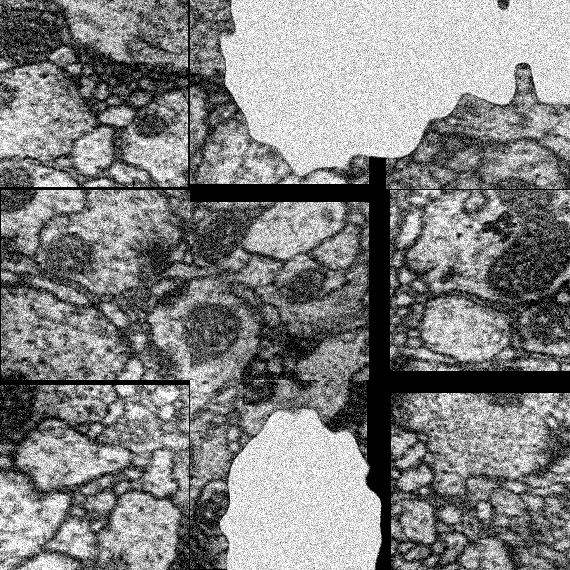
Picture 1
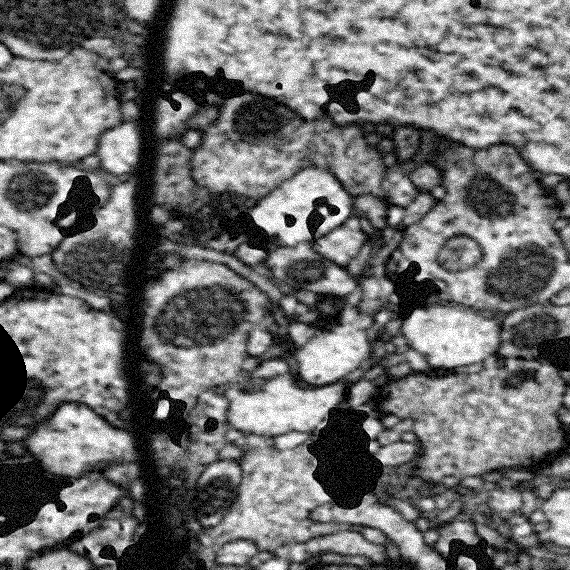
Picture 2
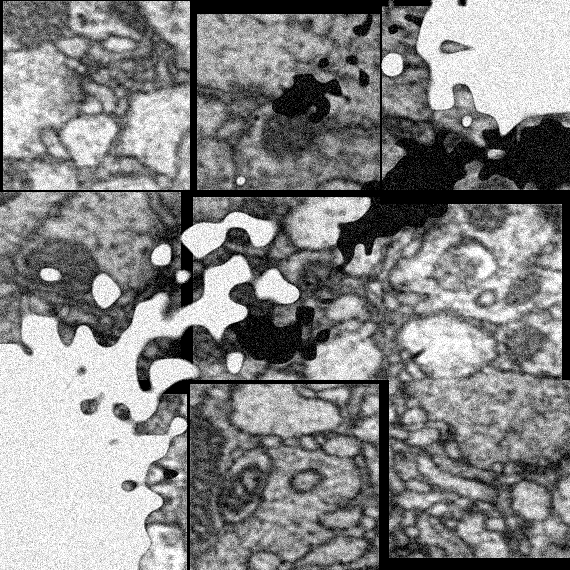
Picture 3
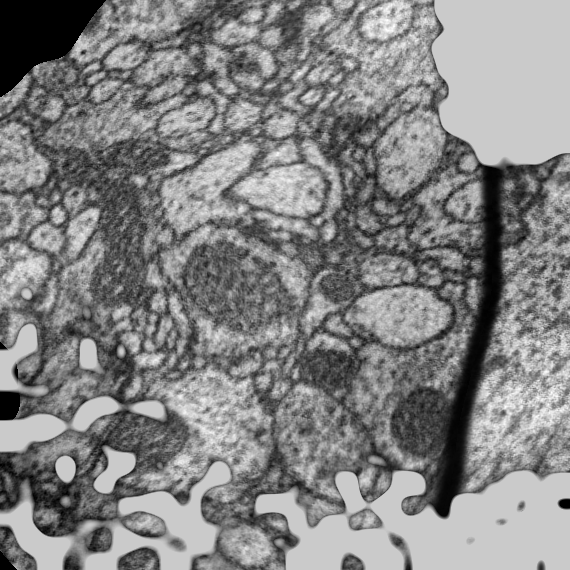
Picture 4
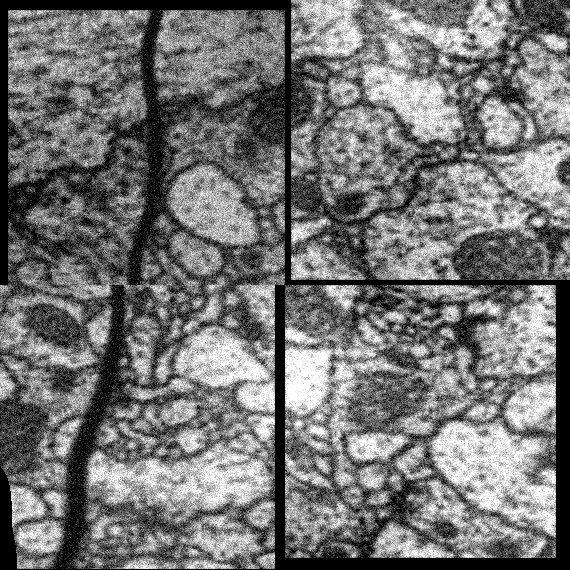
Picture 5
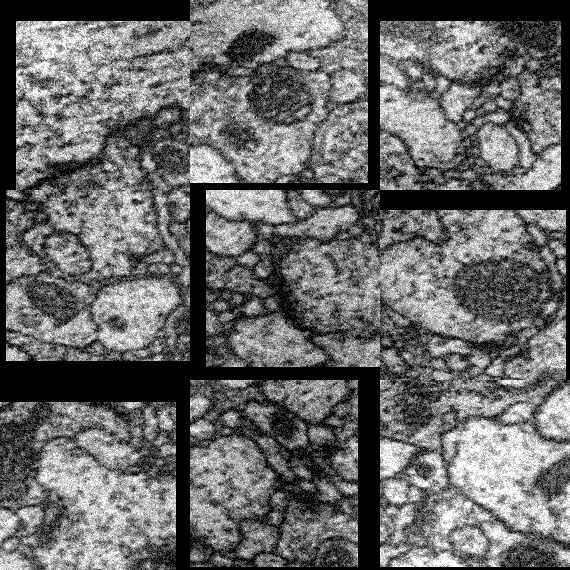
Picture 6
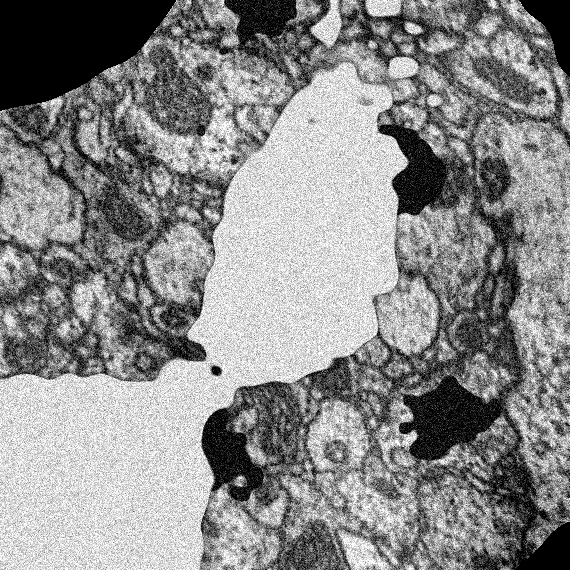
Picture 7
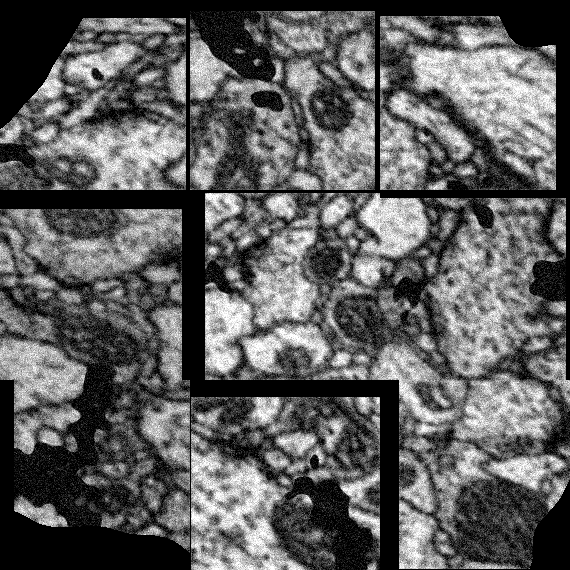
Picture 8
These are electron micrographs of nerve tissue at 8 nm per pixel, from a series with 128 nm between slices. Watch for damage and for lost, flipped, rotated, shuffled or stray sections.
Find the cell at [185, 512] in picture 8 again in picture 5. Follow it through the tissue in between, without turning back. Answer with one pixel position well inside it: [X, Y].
[227, 540]

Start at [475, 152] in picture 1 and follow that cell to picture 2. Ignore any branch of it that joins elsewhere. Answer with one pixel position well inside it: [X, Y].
[426, 178]

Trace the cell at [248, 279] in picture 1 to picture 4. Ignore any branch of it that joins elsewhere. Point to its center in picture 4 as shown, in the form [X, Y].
[335, 324]

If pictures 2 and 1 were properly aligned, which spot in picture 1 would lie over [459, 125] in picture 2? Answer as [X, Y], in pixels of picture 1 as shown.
[484, 123]

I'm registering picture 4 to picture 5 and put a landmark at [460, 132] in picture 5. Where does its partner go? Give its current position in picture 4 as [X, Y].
[266, 527]

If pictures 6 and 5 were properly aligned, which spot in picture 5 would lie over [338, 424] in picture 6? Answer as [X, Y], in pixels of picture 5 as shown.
[333, 414]

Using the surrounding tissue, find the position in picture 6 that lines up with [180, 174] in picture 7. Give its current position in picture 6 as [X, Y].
[428, 331]

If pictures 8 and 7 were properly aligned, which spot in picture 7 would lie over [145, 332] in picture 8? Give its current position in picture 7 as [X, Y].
[154, 220]

